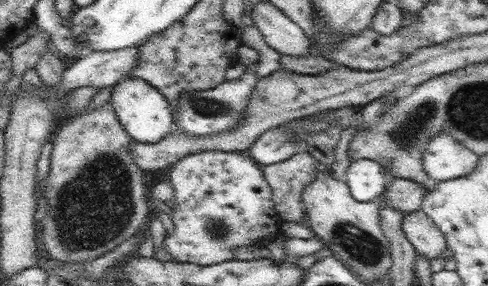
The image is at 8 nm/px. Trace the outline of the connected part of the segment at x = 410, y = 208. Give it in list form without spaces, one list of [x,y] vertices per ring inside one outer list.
[[[395,177],[386,185],[384,194],[387,201],[385,204],[389,204],[391,208],[402,213],[415,212],[422,208],[422,202],[427,192],[427,187],[423,188],[421,184],[417,184],[413,180]]]

